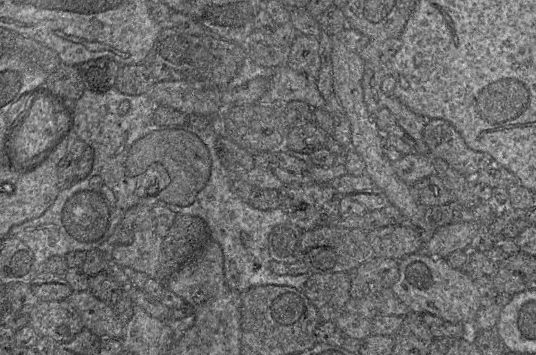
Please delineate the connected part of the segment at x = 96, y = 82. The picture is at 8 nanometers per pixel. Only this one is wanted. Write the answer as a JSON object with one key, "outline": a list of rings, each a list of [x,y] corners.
{"outline":[[[102,57],[78,65],[85,89],[104,92],[113,87],[120,65],[113,59]]]}

